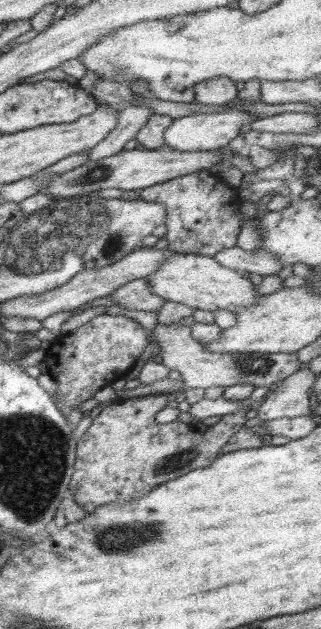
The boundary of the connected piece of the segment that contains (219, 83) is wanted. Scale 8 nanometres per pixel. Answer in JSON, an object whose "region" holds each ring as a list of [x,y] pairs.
{"region":[[[216,76],[194,84],[194,100],[201,104],[225,105],[237,100],[238,90],[227,76]]]}

